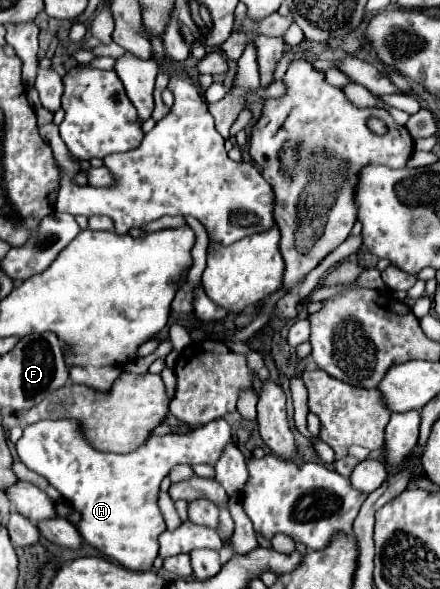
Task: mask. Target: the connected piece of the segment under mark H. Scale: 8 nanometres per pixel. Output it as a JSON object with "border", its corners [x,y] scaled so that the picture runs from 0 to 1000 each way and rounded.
{"border":[[[125,711],[125,715],[84,715],[75,722],[61,722],[52,732],[52,742],[39,749],[39,769],[43,769],[43,779],[70,800],[98,806],[139,837],[139,844],[152,847],[170,861],[170,868],[180,868],[184,881],[180,881],[175,902],[202,925],[211,925],[220,935],[261,949],[266,956],[275,956],[280,963],[298,969],[339,969],[348,963],[352,946],[361,942],[357,915],[380,898],[375,881],[357,857],[366,813],[375,813],[402,788],[489,789],[525,749],[530,745],[525,745],[520,718],[511,711],[489,711],[461,725],[439,728],[425,739],[348,739],[311,766],[270,772],[248,766],[234,769],[207,759],[207,752],[184,732],[184,718],[157,715],[157,711]]]}

